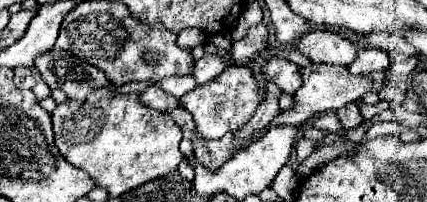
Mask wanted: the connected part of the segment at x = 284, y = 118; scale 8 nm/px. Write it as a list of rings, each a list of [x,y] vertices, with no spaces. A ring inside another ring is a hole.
[[[309,63],[305,67],[301,67],[301,79],[303,85],[297,89],[295,97],[295,107],[291,111],[281,111],[275,117],[275,123],[271,123],[271,127],[277,125],[293,125],[299,127],[301,123],[309,121],[311,117],[315,117],[317,113],[325,113],[325,111],[337,111],[339,107],[345,107],[347,103],[355,103],[357,99],[361,99],[365,93],[373,91],[373,93],[381,93],[385,79],[387,79],[387,71],[391,67],[387,67],[385,71],[377,71],[377,73],[367,73],[367,75],[351,75],[347,71],[347,67],[339,67],[339,65],[317,65],[317,63]]]

